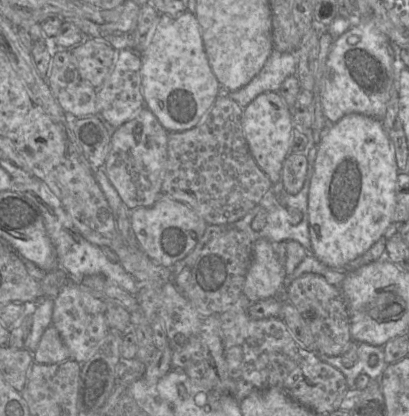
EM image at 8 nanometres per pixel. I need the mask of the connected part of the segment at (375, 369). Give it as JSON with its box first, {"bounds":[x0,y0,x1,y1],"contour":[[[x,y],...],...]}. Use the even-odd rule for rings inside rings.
{"bounds":[326,342,386,388],"contour":[[[357,342],[358,361],[350,368],[346,368],[339,356],[330,357],[326,355],[326,363],[344,371],[348,388],[355,387],[355,380],[358,375],[366,374],[371,380],[379,380],[386,362],[384,359],[384,346],[373,346],[364,342]]]}

